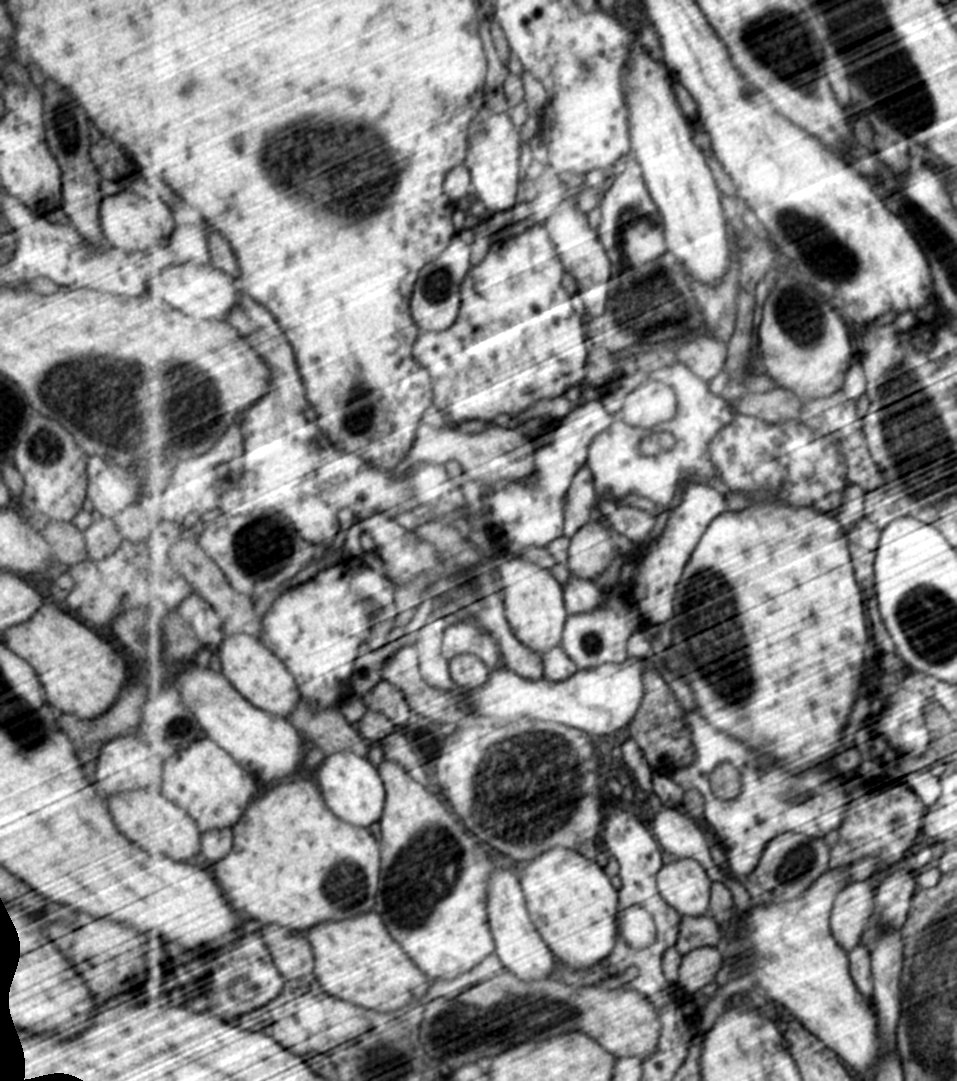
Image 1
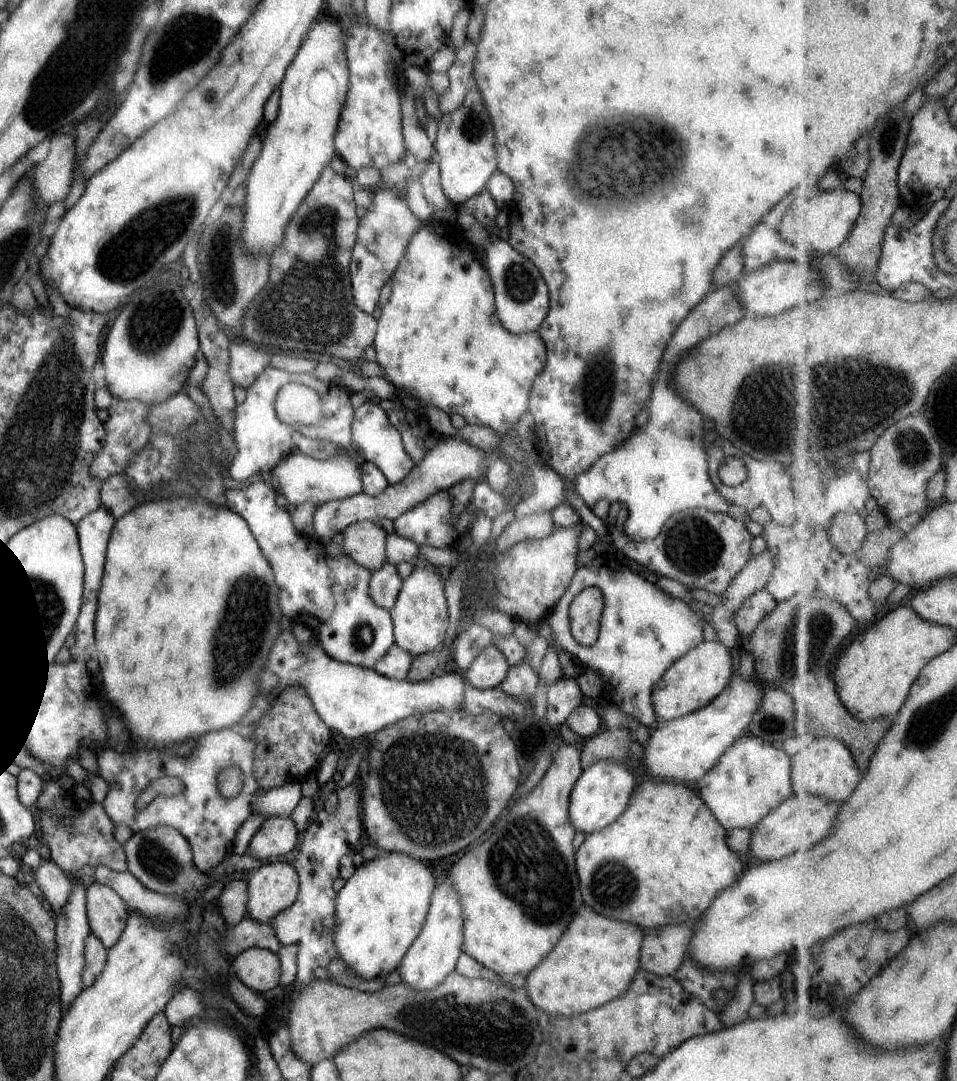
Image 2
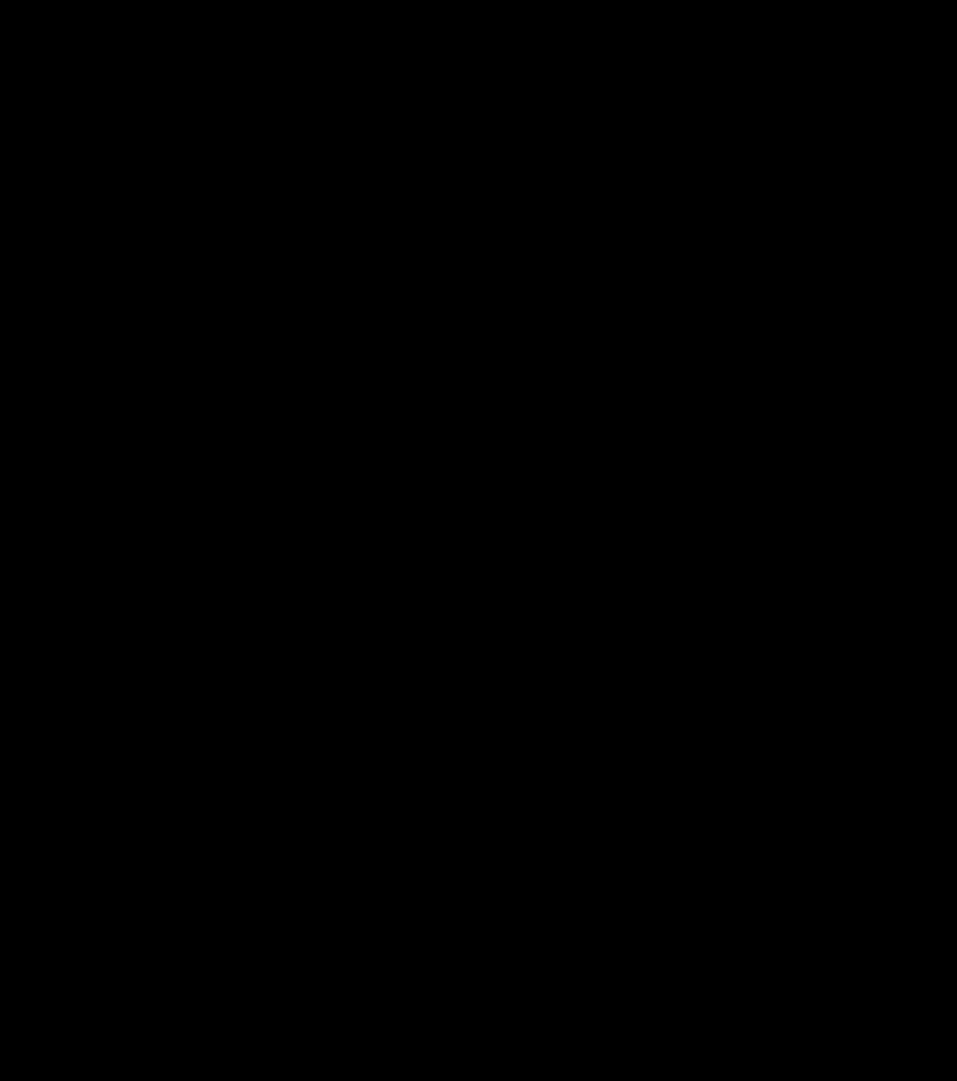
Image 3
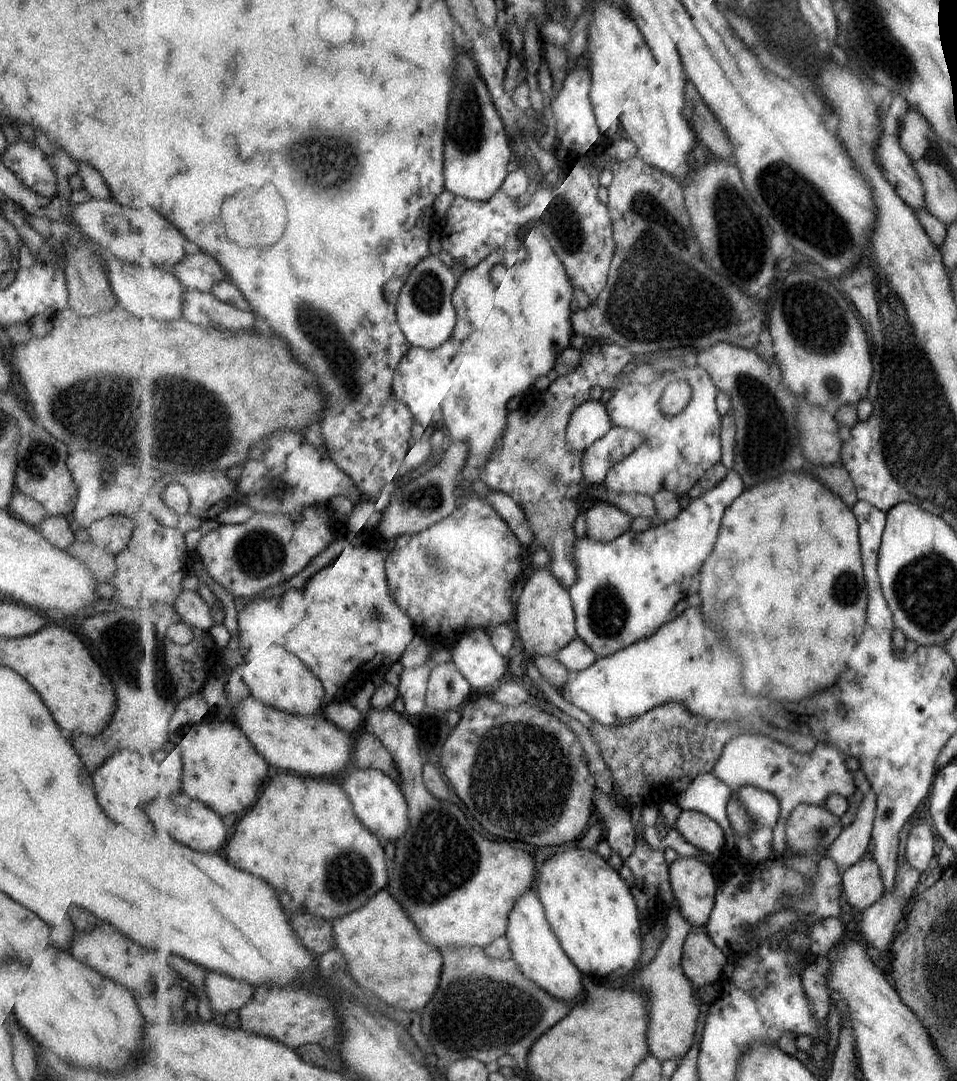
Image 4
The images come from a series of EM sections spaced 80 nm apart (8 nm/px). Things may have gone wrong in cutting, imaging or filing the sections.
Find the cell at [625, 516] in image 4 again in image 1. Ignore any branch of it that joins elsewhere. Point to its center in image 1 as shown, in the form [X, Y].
[592, 550]

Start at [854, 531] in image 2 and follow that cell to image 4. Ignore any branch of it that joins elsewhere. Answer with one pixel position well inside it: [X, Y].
[112, 533]

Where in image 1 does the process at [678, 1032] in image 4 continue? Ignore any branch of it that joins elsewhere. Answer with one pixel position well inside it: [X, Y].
[486, 1021]

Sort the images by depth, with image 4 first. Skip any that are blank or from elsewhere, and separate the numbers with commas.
4, 2, 1

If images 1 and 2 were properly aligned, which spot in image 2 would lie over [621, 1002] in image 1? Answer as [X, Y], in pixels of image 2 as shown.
[335, 1002]

